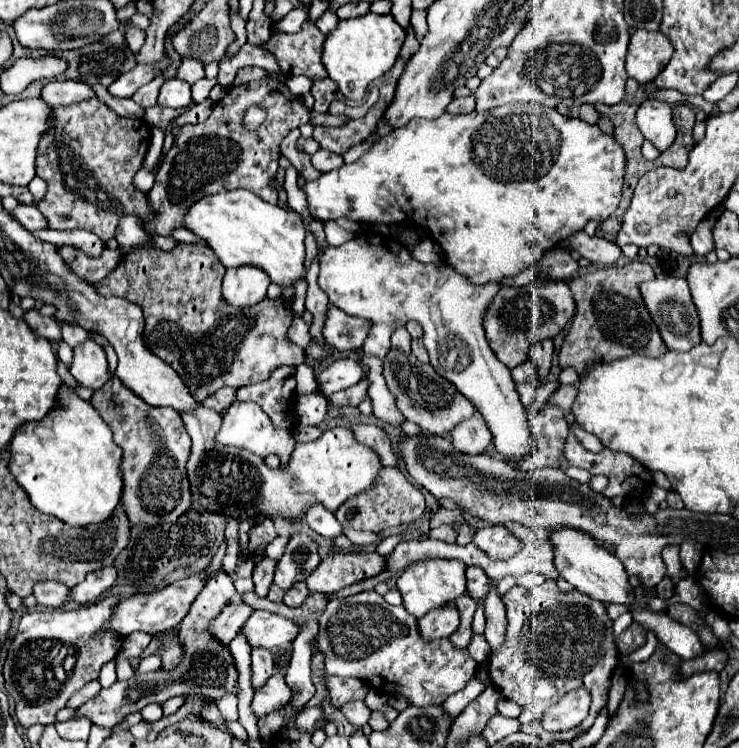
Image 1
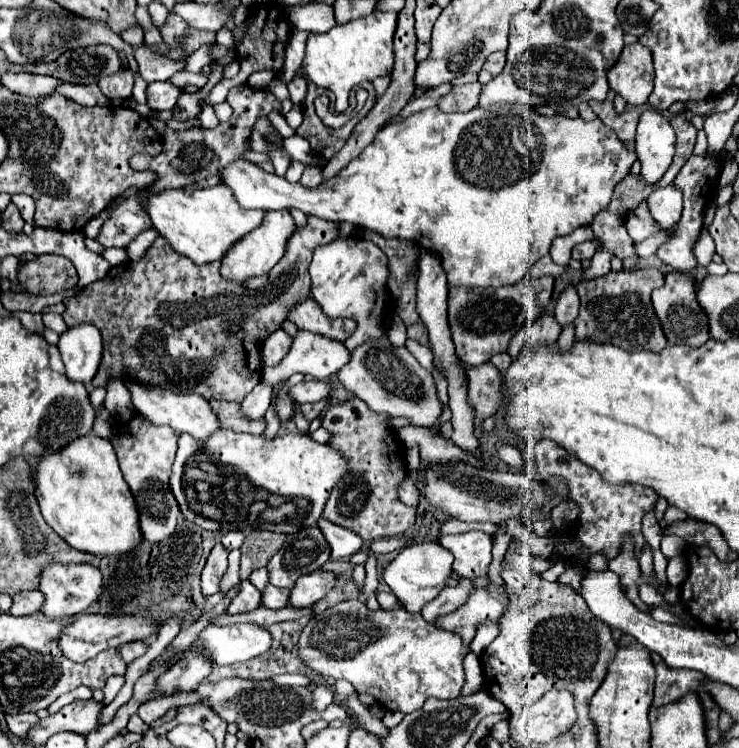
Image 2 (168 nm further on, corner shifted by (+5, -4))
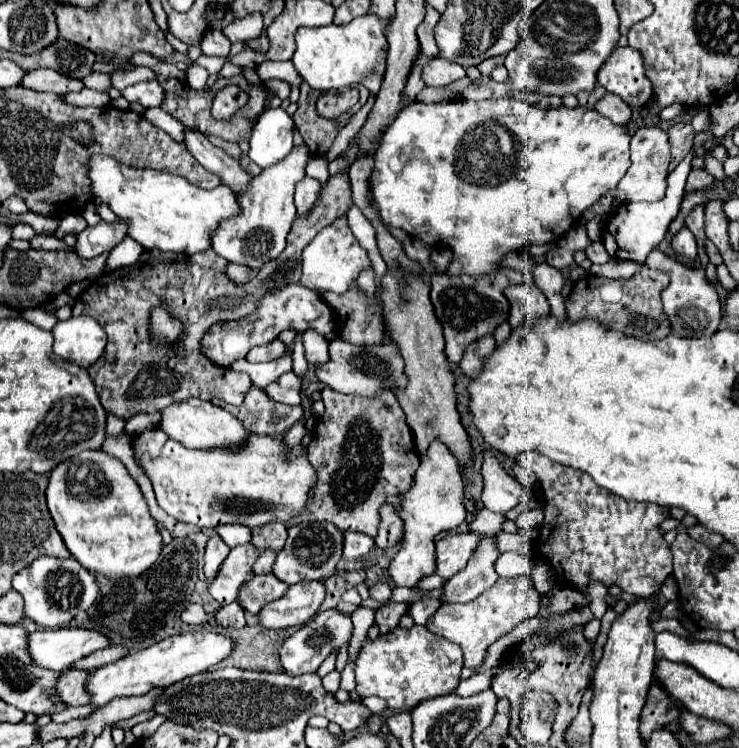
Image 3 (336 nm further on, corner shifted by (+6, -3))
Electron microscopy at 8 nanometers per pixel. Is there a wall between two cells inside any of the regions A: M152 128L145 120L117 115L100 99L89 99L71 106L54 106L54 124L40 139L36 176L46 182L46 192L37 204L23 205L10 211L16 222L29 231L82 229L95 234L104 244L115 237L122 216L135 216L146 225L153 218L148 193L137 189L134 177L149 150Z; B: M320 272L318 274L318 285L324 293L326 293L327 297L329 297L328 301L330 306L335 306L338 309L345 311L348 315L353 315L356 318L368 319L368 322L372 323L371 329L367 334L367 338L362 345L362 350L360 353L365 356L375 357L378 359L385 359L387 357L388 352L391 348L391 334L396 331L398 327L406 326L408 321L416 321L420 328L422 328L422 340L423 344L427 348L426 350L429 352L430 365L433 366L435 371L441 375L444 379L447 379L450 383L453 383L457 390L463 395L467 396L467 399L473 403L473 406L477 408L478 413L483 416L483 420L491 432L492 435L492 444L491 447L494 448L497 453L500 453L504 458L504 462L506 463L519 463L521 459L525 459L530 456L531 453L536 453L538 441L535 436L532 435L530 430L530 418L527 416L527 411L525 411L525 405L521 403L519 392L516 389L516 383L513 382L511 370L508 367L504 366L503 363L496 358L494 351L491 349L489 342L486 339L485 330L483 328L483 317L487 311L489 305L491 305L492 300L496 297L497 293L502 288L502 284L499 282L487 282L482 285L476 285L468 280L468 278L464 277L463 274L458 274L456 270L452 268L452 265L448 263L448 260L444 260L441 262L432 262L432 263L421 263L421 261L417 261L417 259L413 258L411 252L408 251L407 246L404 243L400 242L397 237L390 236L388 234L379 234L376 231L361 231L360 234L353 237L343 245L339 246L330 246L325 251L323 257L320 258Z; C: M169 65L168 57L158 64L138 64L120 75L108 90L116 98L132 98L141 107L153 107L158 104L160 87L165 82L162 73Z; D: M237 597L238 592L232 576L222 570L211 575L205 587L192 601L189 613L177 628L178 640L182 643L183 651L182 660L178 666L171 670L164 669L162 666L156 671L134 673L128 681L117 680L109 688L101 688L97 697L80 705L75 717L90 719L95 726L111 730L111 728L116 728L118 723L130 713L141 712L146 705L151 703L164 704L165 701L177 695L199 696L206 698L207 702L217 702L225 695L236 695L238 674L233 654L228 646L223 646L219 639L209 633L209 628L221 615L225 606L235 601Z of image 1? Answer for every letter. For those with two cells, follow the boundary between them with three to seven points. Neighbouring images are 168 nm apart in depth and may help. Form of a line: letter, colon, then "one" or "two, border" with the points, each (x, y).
A: two, border (36, 204), (43, 216), (50, 227)
B: one
C: two, border (161, 74), (157, 74), (143, 84), (132, 95), (132, 98)
D: one

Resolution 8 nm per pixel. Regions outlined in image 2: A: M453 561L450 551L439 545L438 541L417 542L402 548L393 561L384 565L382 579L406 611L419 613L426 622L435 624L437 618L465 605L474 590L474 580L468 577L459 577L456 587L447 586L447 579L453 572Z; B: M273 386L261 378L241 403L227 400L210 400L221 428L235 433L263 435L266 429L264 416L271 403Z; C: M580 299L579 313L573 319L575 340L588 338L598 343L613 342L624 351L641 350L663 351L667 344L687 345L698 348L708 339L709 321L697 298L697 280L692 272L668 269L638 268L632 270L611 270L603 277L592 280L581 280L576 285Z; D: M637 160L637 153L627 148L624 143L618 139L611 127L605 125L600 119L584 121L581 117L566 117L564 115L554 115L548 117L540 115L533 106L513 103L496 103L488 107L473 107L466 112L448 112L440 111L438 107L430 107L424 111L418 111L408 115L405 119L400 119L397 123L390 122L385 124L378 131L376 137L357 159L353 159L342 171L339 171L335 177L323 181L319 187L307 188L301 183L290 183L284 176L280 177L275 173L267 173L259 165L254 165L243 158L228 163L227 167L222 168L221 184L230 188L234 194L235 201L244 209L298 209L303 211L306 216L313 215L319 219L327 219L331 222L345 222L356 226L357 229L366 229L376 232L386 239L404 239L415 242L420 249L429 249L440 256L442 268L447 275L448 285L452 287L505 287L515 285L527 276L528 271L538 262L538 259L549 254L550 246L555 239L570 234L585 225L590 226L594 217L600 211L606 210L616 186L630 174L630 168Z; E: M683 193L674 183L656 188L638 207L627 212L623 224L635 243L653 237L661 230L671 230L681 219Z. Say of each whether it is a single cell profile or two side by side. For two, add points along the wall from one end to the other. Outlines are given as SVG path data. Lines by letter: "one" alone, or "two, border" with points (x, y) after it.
A: two, border (447, 586), (421, 610), (421, 613)
B: two, border (241, 403), (240, 411), (248, 418), (258, 419), (263, 417)
C: two, border (665, 271), (663, 284), (650, 294), (650, 300), (667, 343)
D: one
E: two, border (645, 199), (649, 216), (661, 229)

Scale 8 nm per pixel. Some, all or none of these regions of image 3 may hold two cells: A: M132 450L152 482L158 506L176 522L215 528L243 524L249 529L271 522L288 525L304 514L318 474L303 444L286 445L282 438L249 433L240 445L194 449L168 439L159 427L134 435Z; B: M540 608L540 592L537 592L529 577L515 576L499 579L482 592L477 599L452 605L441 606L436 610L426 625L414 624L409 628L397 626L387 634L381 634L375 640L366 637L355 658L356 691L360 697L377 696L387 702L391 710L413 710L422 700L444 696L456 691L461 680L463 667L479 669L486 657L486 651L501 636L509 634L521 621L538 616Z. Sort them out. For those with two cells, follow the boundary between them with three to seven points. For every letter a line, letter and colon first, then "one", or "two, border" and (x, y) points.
A: two, border (168, 439), (156, 457), (146, 453), (139, 454), (136, 457)
B: two, border (426, 625), (430, 631), (446, 637), (460, 648), (464, 665)

